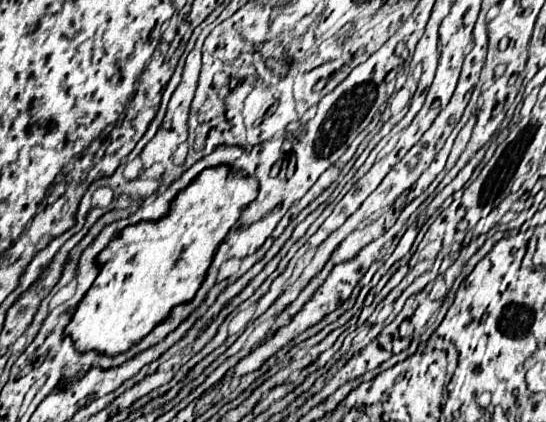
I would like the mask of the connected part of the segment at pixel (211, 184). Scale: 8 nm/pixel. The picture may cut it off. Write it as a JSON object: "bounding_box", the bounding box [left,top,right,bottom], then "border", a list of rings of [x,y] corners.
{"bounding_box":[66,167,256,355],"border":[[[214,167],[202,171],[192,185],[178,193],[172,201],[172,211],[160,221],[144,221],[132,227],[126,227],[118,239],[114,239],[100,255],[98,263],[102,265],[100,275],[94,285],[88,289],[76,313],[66,327],[66,335],[72,335],[74,347],[78,351],[96,349],[106,355],[120,355],[128,351],[136,341],[140,341],[146,333],[152,331],[164,317],[168,317],[170,309],[178,303],[190,301],[198,291],[206,269],[226,237],[228,229],[238,221],[242,209],[256,197],[256,179],[234,175],[228,167]]]}

